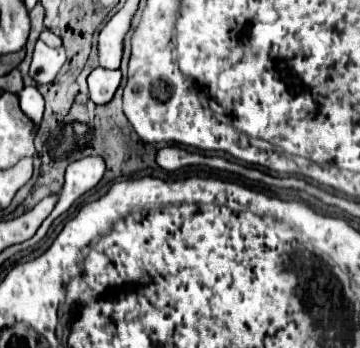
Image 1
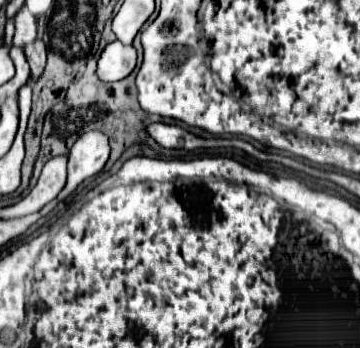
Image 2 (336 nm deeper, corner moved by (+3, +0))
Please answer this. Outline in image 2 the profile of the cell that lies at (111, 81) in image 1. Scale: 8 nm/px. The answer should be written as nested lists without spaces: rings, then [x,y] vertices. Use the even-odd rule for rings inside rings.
[[[110,42],[98,60],[98,76],[104,82],[114,82],[126,78],[136,66],[136,48],[122,42]]]

